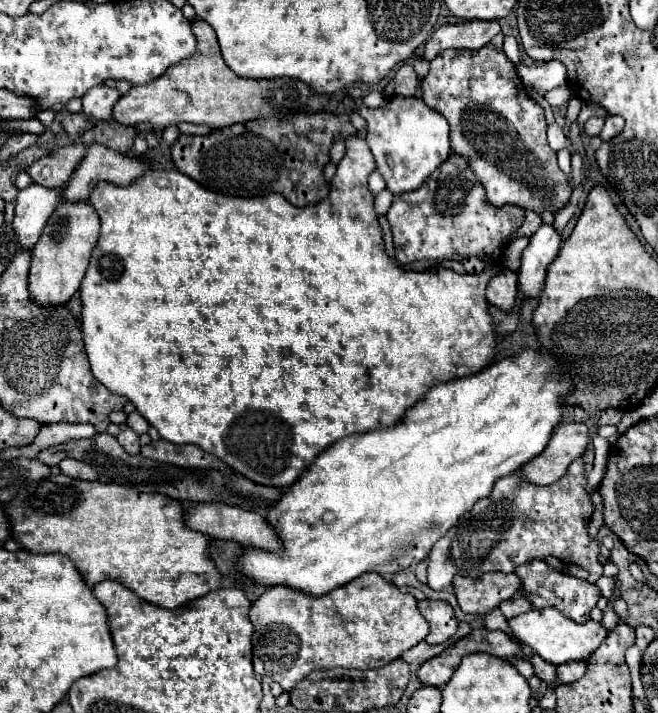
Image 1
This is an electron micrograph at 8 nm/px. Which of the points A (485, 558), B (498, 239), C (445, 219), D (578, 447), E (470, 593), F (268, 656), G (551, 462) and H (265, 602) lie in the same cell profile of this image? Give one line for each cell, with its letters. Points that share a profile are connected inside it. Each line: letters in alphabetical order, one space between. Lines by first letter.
A
B C
D G
E
F H

